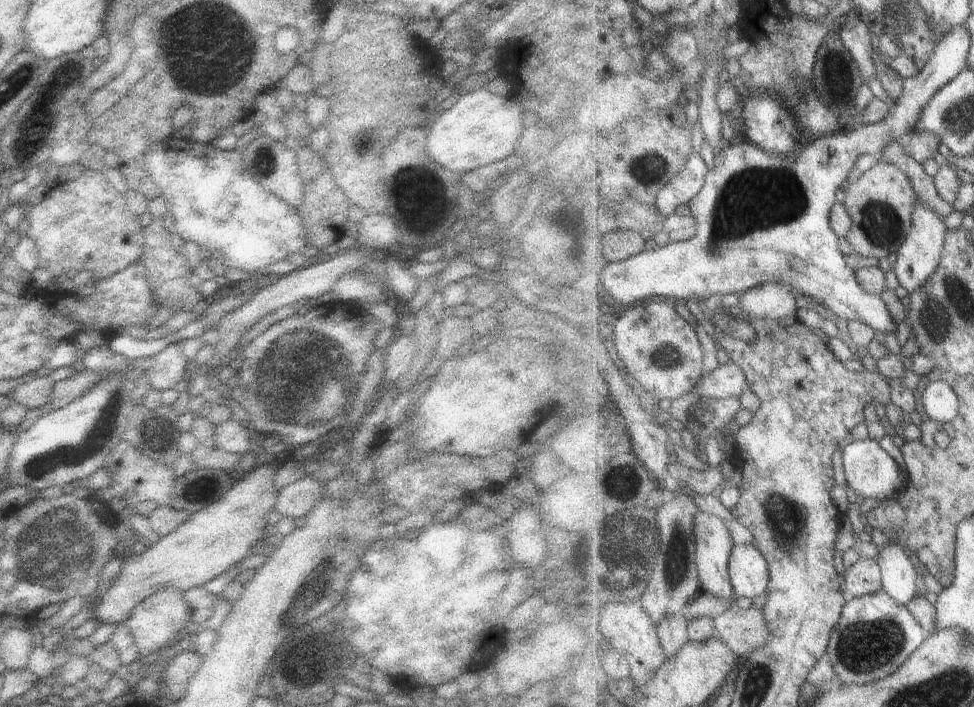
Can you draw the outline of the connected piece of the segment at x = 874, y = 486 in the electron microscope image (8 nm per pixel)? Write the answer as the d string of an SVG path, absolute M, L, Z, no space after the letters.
M850 440L842 449L844 469L848 484L860 499L868 497L883 501L897 497L908 486L905 476L900 476L899 463L880 445L879 440Z

